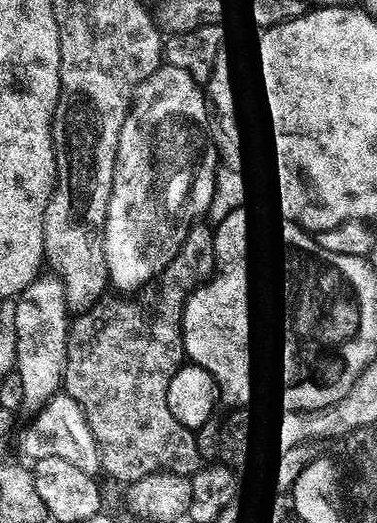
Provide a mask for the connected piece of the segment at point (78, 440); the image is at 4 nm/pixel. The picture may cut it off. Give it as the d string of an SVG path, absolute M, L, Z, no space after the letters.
M59 391L31 419L30 423L18 435L18 449L29 461L46 460L56 456L60 460L70 461L82 472L94 475L99 472L99 452L84 420L84 412L66 391Z

